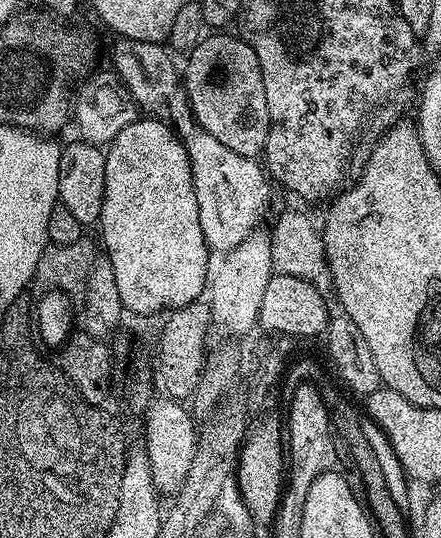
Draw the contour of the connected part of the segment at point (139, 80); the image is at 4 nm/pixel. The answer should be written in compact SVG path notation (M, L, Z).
M123 37L115 41L111 70L126 85L137 108L145 116L168 124L186 149L194 193L198 197L198 221L202 221L202 237L206 237L206 245L219 253L242 245L242 241L261 226L260 218L267 213L268 202L272 199L273 184L265 168L256 159L247 159L242 153L234 153L234 149L226 149L218 137L210 137L210 133L202 129L188 103L181 68L178 63L176 67L167 46Z

